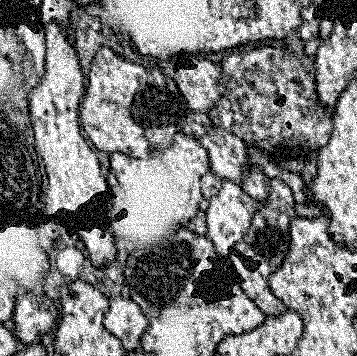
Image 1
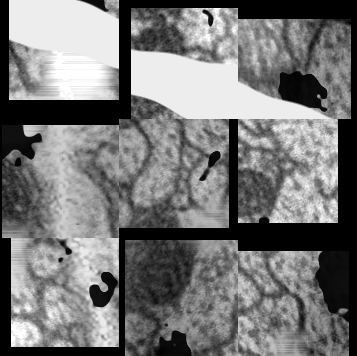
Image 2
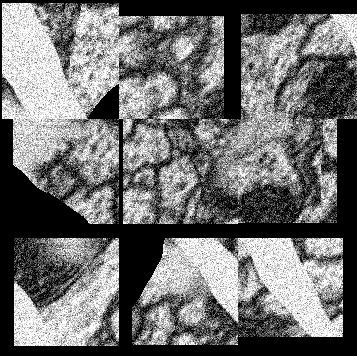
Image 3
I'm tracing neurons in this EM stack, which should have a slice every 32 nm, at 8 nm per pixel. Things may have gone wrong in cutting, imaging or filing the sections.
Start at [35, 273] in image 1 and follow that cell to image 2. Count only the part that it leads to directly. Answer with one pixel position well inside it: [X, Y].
[46, 258]

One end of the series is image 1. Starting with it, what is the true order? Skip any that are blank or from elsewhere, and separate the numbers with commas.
1, 3, 2

